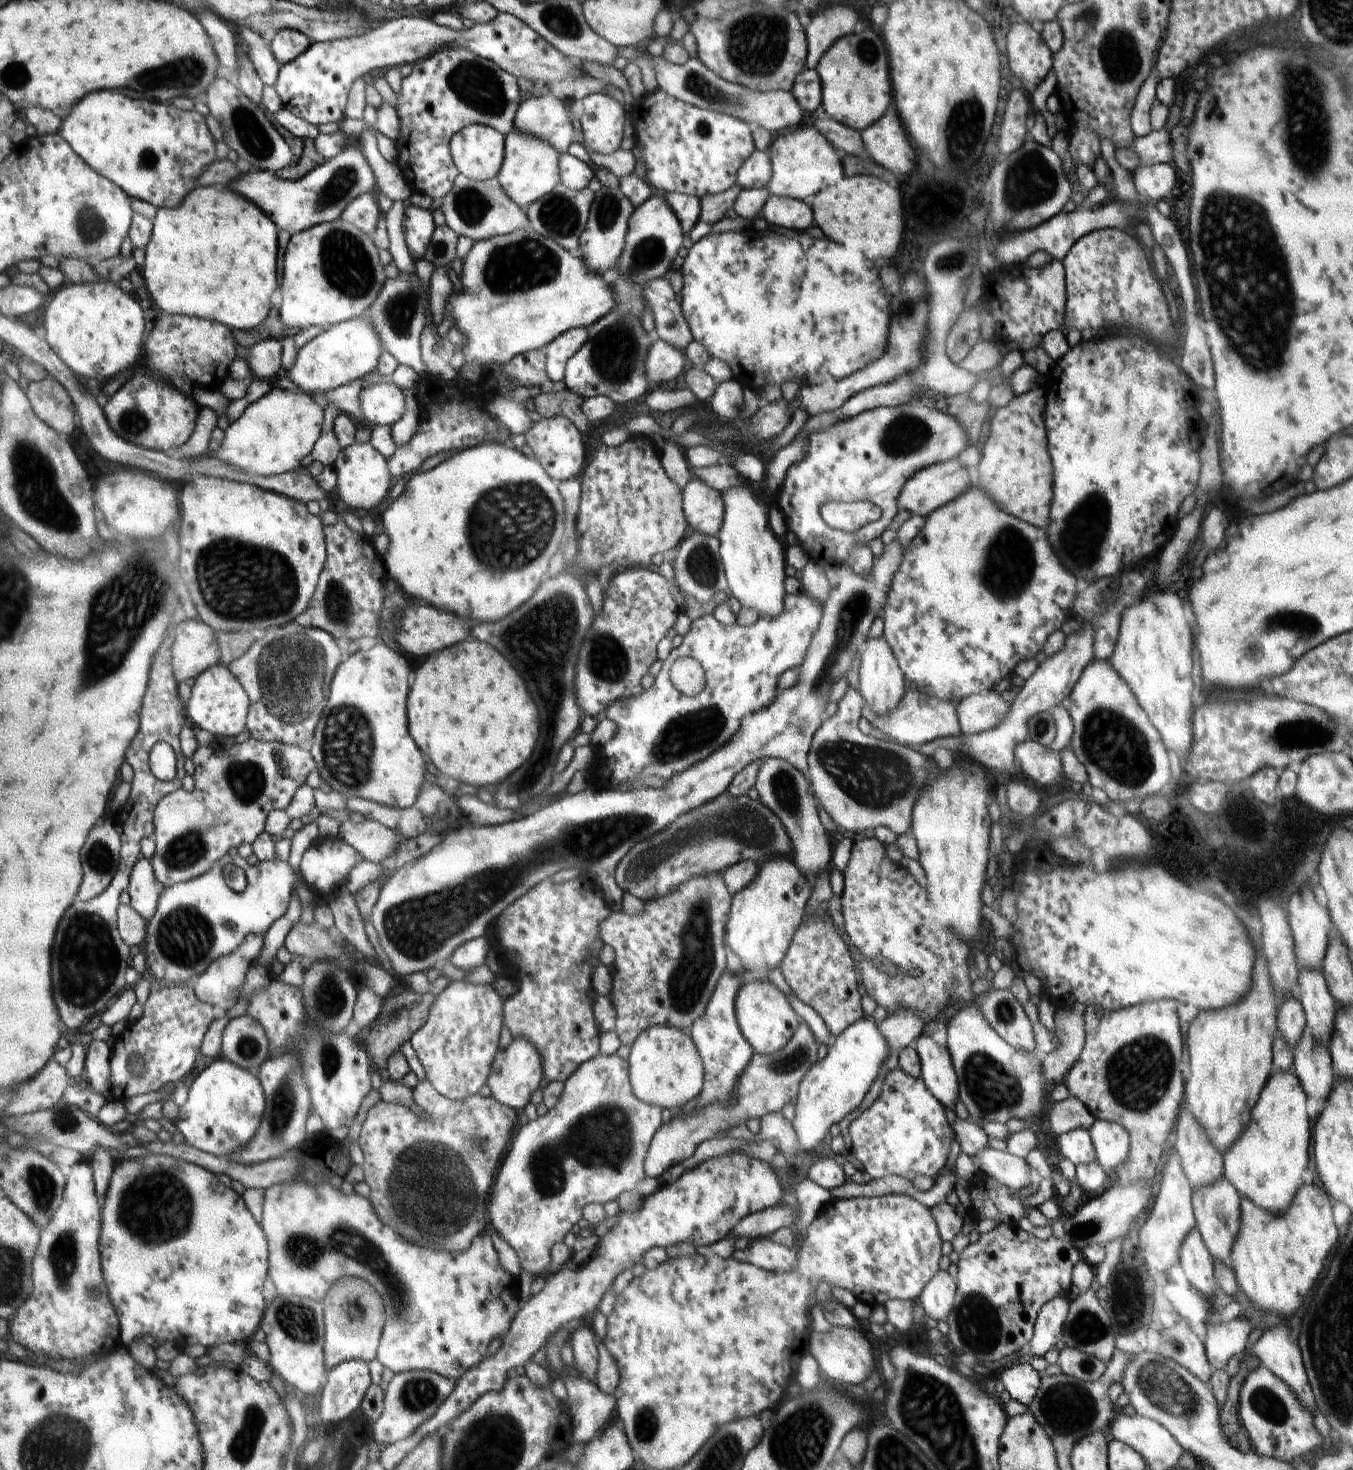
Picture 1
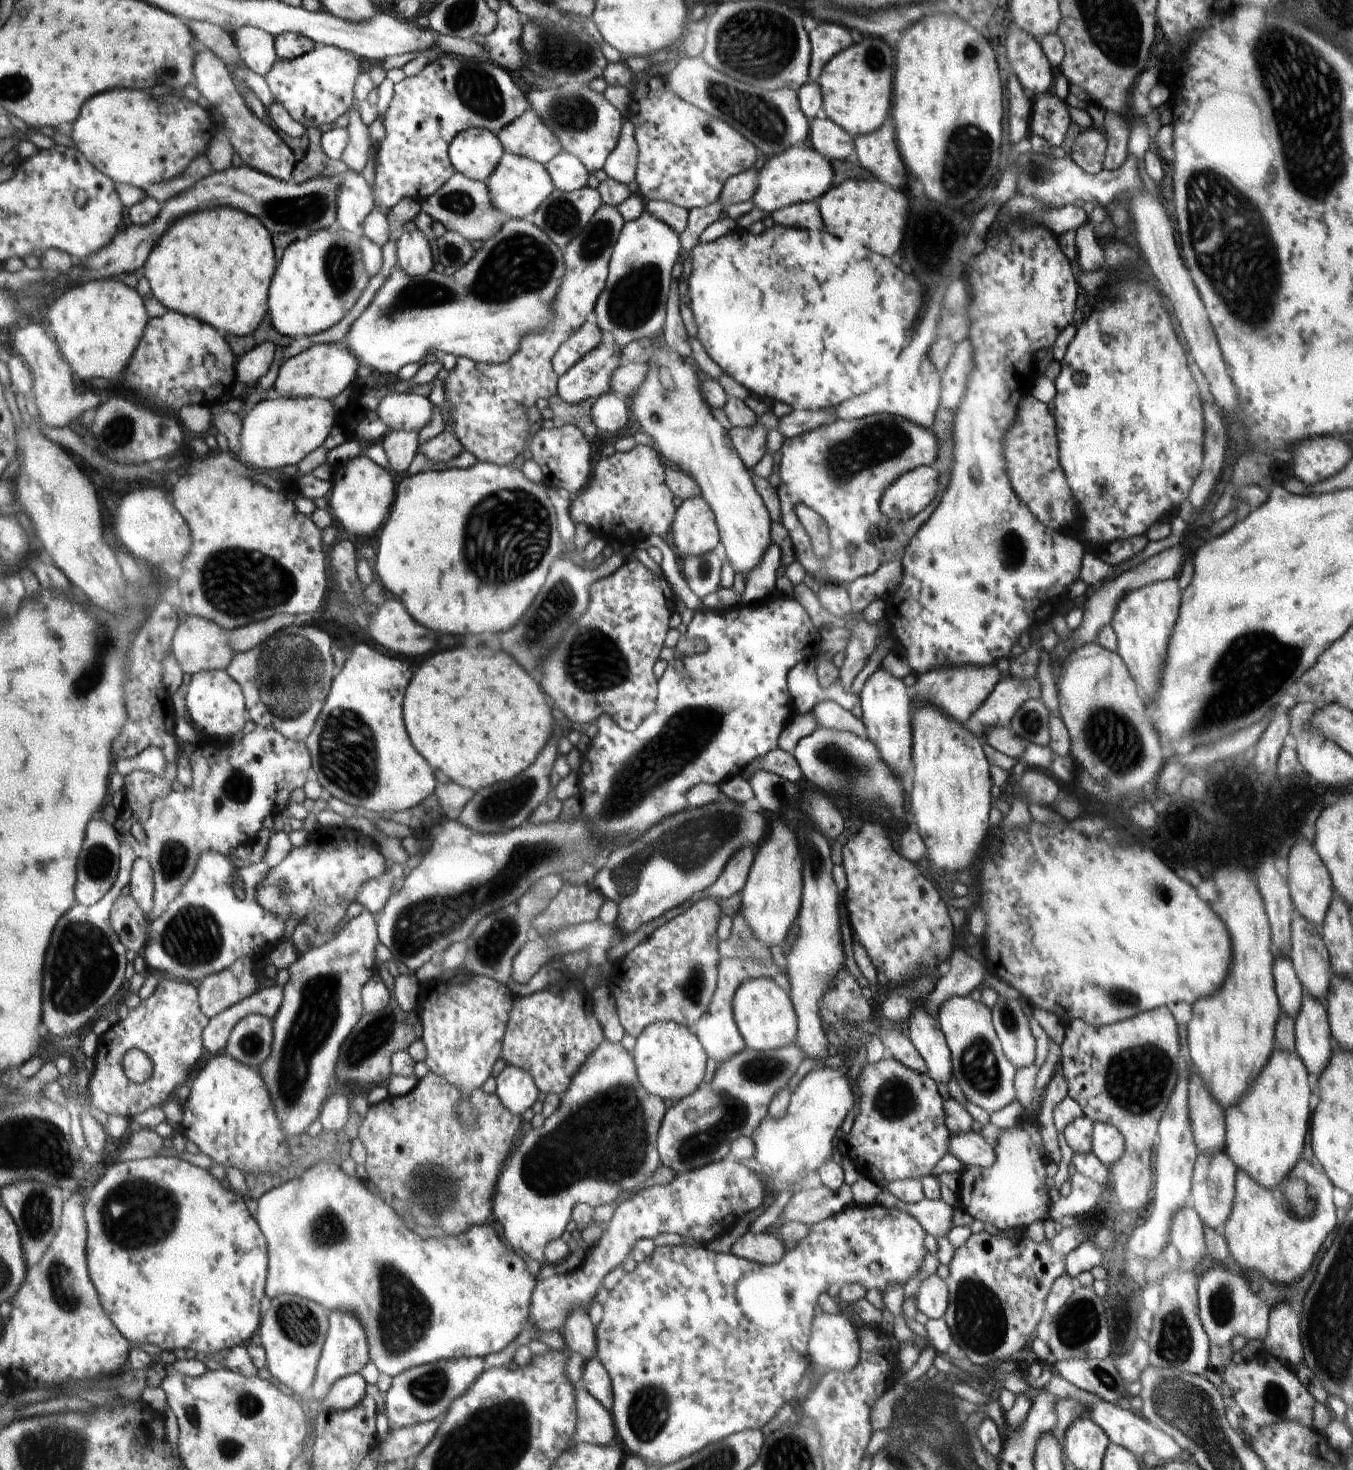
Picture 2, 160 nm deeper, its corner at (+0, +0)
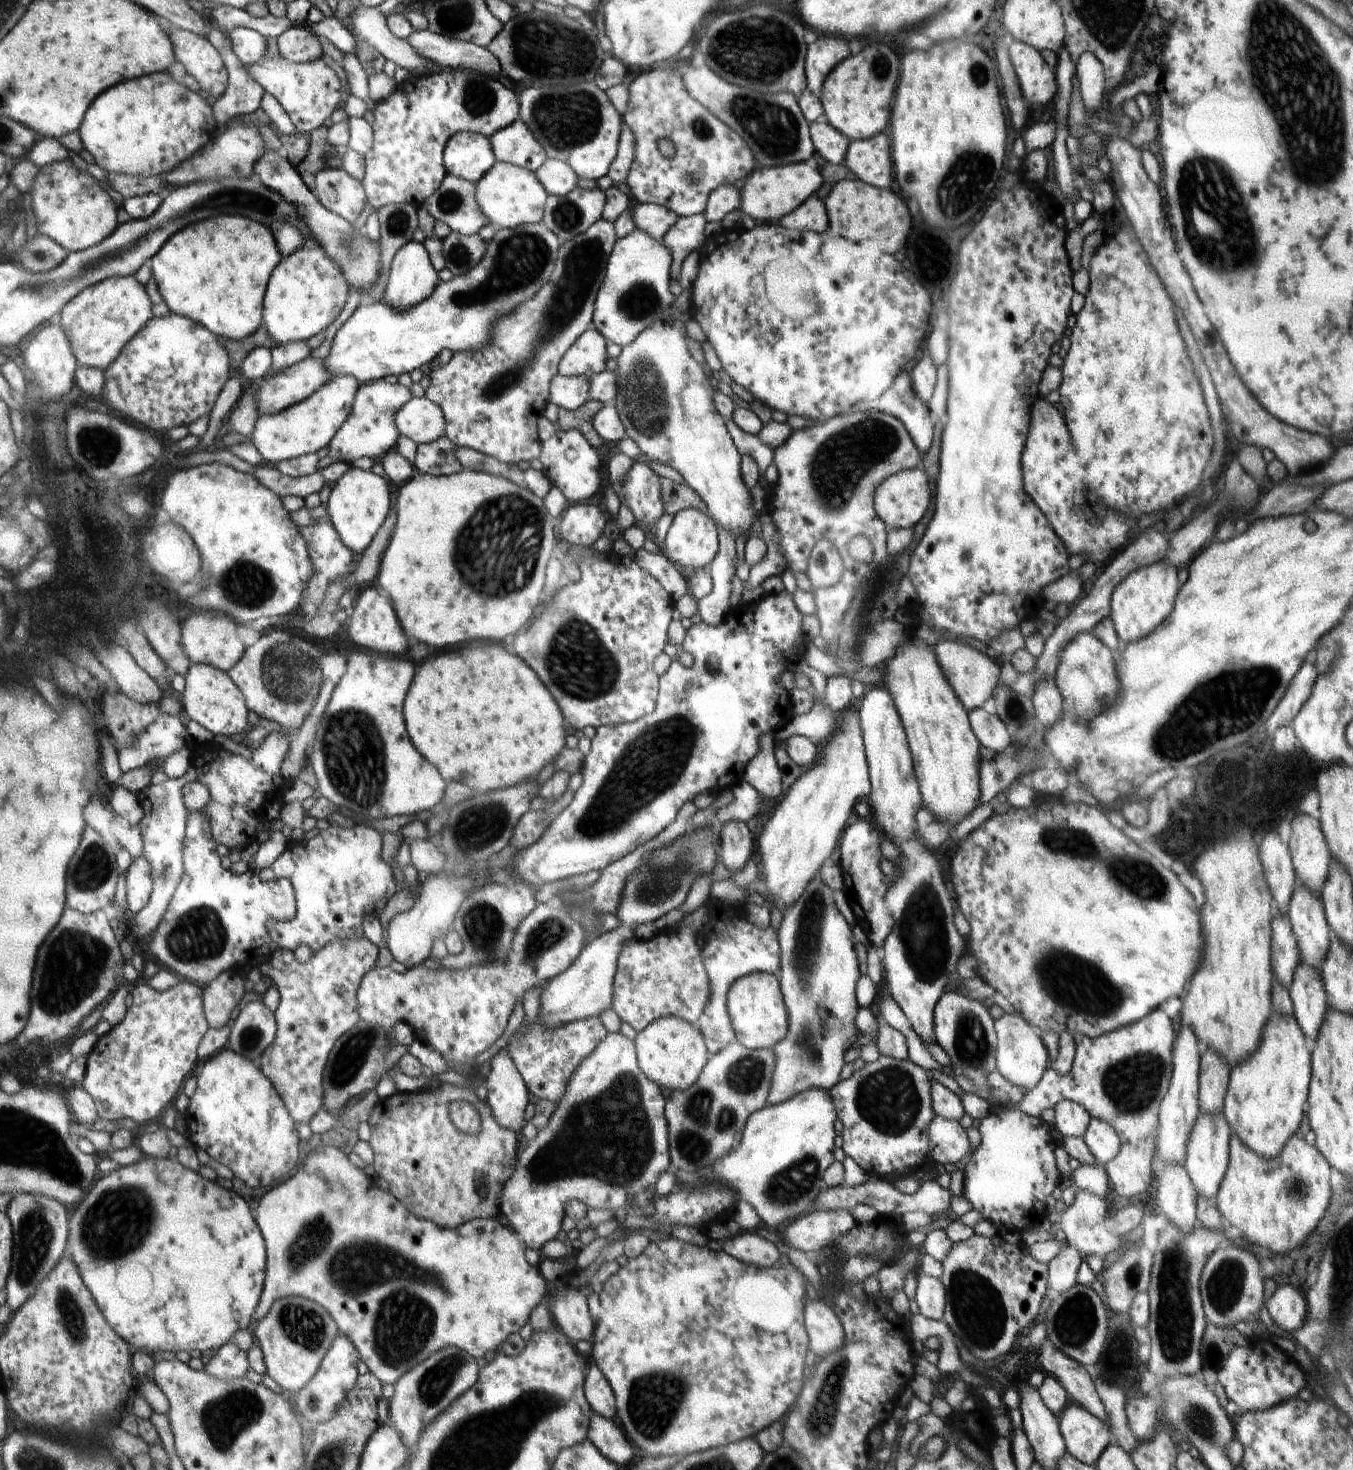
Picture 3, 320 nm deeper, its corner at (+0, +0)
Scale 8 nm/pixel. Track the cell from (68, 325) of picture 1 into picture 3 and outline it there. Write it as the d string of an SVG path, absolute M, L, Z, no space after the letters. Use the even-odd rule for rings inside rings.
M110 277L81 292L64 307L59 321L67 330L82 366L108 369L130 340L152 319L152 301L144 286L134 278Z

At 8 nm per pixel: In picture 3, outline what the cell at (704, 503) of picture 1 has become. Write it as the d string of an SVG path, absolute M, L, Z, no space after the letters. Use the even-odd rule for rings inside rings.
M689 507L674 516L664 541L662 554L682 570L704 569L711 564L718 554L718 538L716 538L716 527L714 522L708 518L708 514L700 513Z

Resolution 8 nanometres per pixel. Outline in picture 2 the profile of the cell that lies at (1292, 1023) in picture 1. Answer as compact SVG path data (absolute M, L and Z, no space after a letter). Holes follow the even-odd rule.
M1288 956L1275 958L1273 977L1282 1012L1296 1018L1302 1004L1304 988Z

